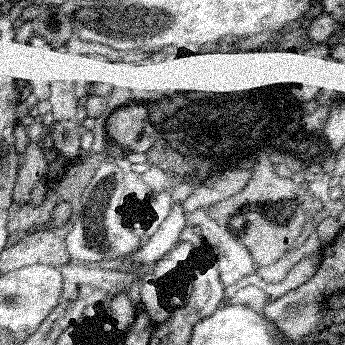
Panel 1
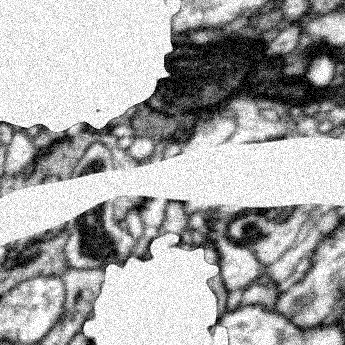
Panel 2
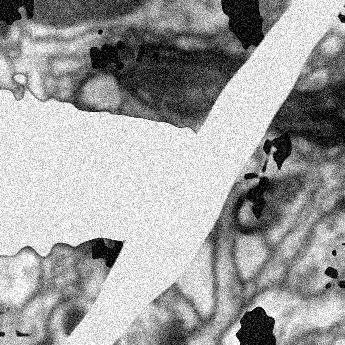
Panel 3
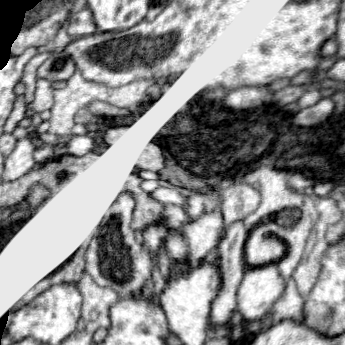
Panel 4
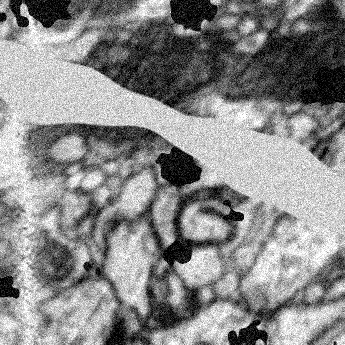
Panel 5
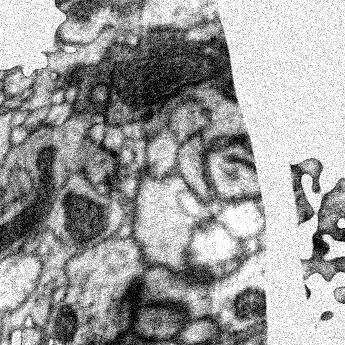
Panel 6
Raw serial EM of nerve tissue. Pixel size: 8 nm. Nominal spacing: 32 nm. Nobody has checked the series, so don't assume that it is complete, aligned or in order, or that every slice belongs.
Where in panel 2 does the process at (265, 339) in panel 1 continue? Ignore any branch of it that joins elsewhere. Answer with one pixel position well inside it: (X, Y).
(245, 343)

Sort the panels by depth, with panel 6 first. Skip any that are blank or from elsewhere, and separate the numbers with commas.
6, 5, 4, 3, 2, 1

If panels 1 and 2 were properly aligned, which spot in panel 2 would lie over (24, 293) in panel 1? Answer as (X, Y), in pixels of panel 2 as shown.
(28, 307)

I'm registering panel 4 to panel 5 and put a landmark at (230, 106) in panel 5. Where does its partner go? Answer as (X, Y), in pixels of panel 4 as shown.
(275, 176)

